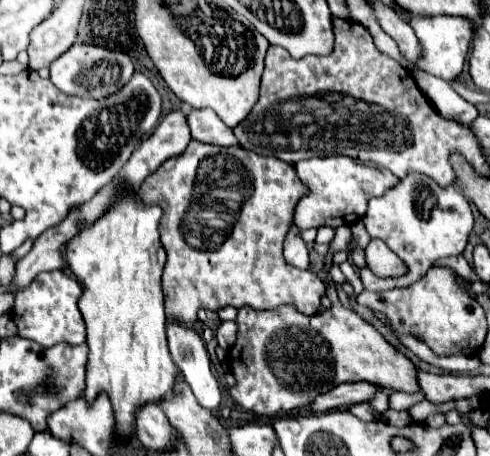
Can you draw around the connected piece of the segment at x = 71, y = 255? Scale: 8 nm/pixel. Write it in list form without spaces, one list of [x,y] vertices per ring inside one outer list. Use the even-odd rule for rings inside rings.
[[[124,195],[102,219],[90,227],[82,227],[80,233],[66,243],[68,267],[80,279],[84,293],[78,301],[82,317],[88,329],[88,365],[86,365],[86,401],[94,401],[100,393],[106,393],[114,417],[116,433],[120,439],[134,439],[134,417],[144,405],[158,405],[162,399],[174,395],[174,383],[184,381],[176,363],[170,357],[166,343],[166,315],[164,315],[164,295],[160,287],[160,275],[166,263],[166,253],[160,243],[158,223],[162,211],[160,207],[140,207],[134,195]]]

